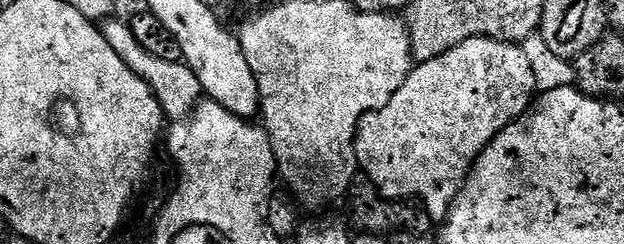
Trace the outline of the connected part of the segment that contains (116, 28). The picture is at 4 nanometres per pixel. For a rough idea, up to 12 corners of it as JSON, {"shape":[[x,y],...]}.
{"shape":[[131,25],[100,29],[118,58],[154,90],[164,115],[187,118],[202,99],[194,70],[143,50]]}

